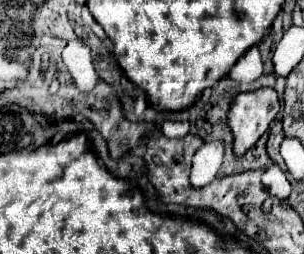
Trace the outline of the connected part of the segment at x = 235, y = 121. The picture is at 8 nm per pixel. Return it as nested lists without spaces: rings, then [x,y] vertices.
[[[269,87],[237,95],[227,113],[227,125],[233,133],[233,153],[243,157],[269,129],[277,113],[279,97]]]

